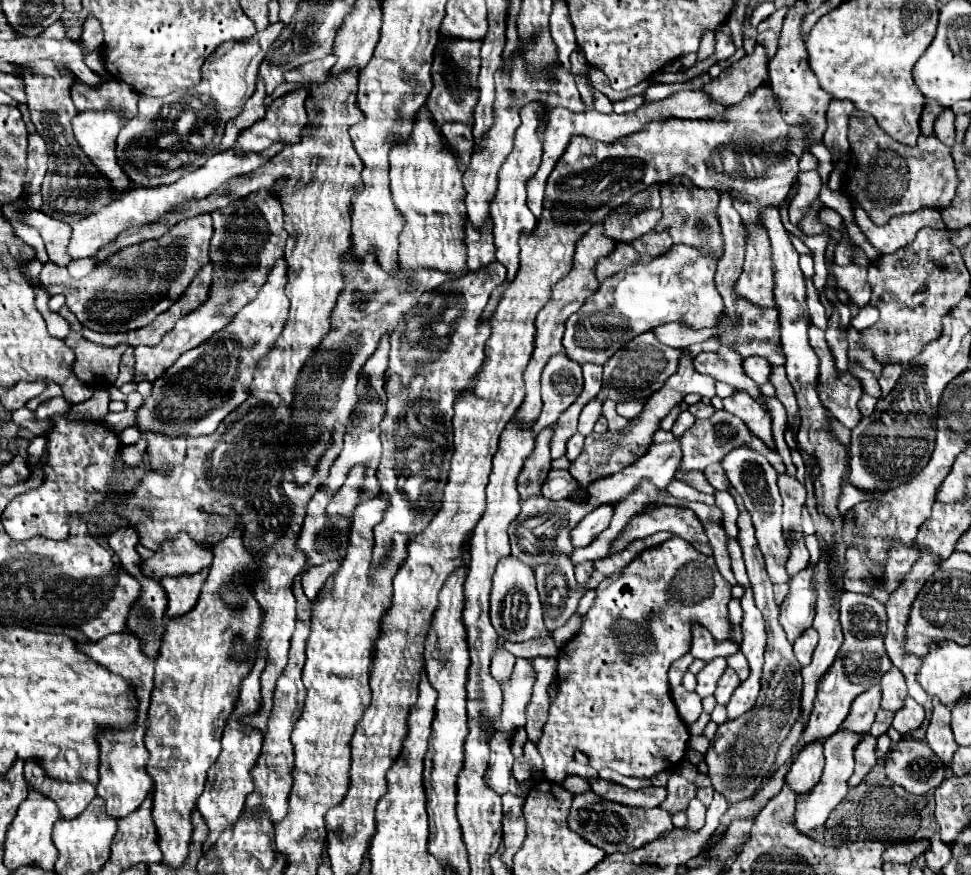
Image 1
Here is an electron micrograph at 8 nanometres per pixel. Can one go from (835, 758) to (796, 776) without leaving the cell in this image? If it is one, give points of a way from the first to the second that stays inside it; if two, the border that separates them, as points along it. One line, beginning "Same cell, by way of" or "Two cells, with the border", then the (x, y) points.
Two cells, with the border (797, 794), (806, 794), (812, 790), (812, 787), (816, 786), (816, 783), (820, 782), (825, 765), (825, 755), (823, 754), (825, 740)

